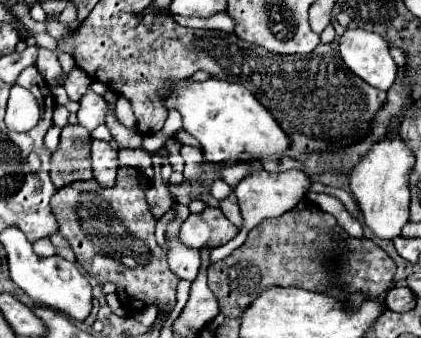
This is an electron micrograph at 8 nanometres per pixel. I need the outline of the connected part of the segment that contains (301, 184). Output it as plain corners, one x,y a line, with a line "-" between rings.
291,169
291,171
283,171
283,173
269,173
269,171
253,171
251,175
243,177
233,193
239,201
239,207
241,207
241,215
245,219
245,225
243,229
249,231
251,227
255,227
257,223
265,221
265,219
273,219
273,217
279,217
283,215
285,211
293,209
301,197
305,197
307,193
307,187
309,187
311,179
299,171
299,169

